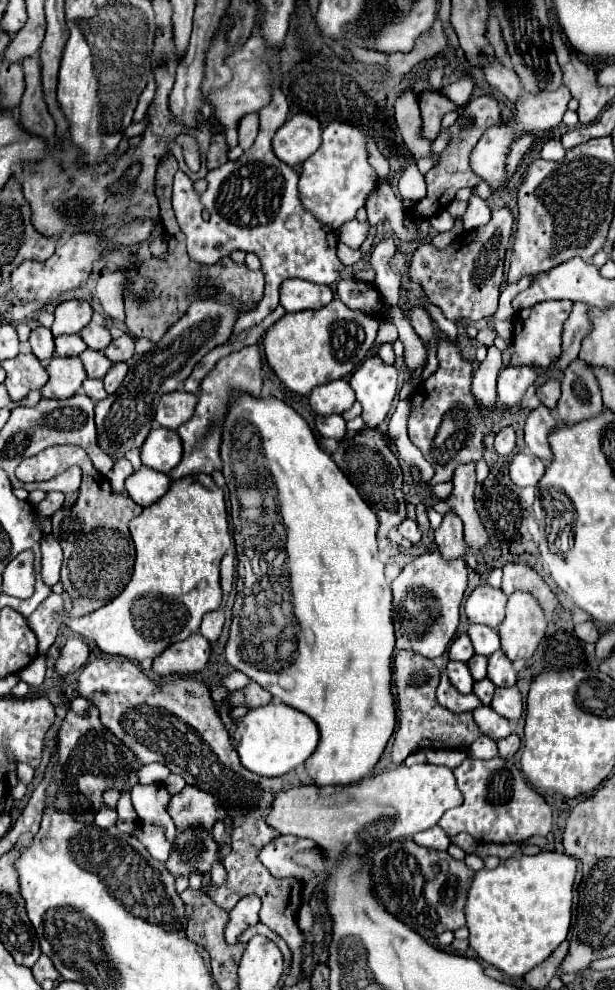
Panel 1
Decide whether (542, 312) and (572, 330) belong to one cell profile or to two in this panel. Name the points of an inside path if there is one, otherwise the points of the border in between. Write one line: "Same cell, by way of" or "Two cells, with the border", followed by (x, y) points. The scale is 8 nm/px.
Two cells, with the border (545, 369), (561, 356), (563, 325), (569, 318), (574, 304)

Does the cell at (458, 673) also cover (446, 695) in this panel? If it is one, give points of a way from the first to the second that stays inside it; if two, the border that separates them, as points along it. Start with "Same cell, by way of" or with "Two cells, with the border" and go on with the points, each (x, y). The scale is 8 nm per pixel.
Two cells, with the border (446, 670), (447, 675), (451, 680), (451, 683), (455, 686), (455, 689), (459, 691), (459, 693), (469, 694), (473, 692)

